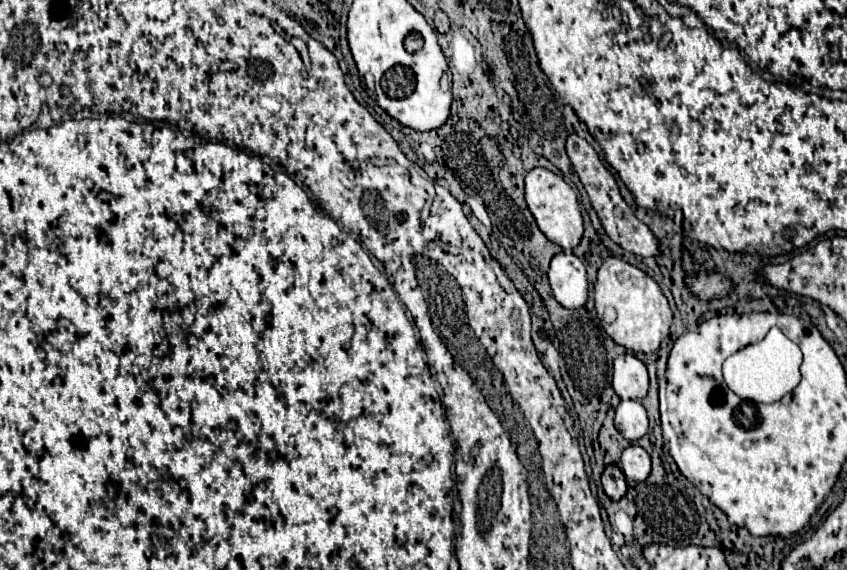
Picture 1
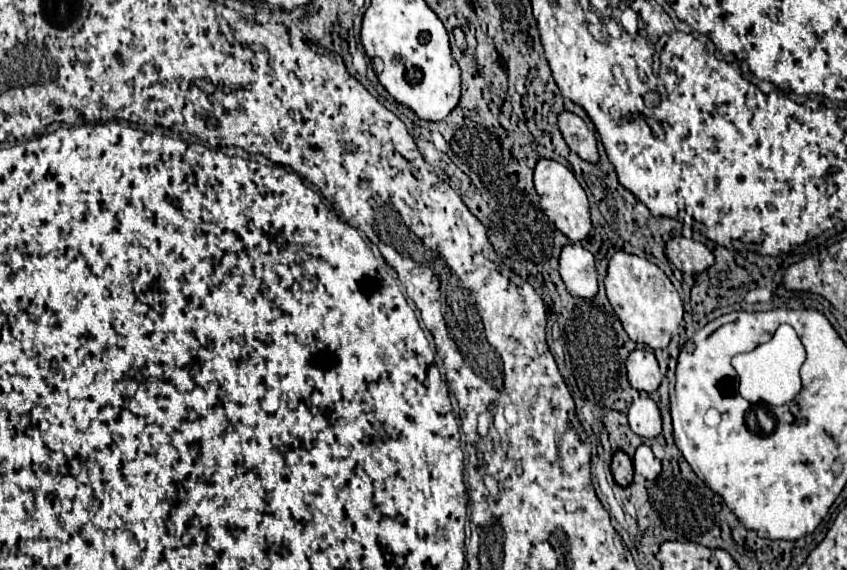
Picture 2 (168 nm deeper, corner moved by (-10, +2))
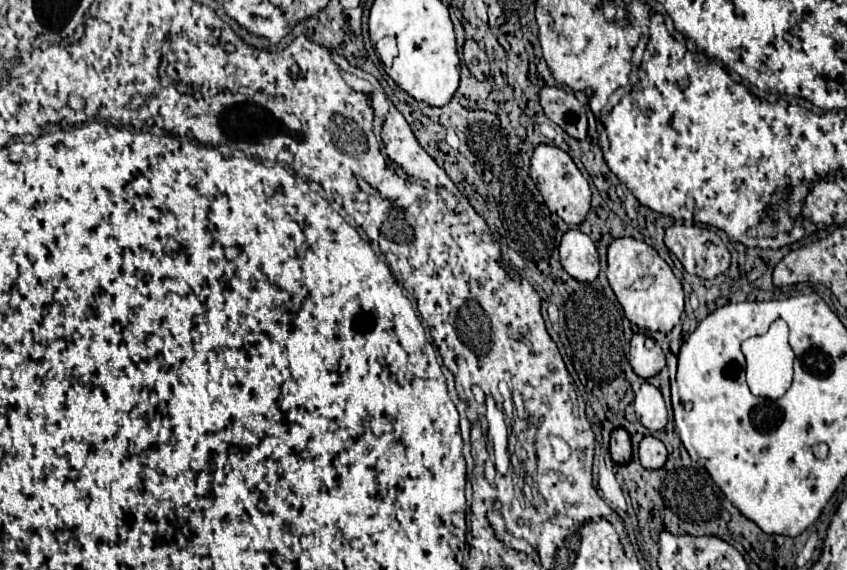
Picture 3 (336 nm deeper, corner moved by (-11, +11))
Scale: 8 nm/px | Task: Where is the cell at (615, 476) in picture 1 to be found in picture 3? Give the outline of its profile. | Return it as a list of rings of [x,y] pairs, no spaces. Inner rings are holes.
[[[615,428],[611,432],[609,452],[617,464],[627,464],[631,460],[631,438],[625,428]]]

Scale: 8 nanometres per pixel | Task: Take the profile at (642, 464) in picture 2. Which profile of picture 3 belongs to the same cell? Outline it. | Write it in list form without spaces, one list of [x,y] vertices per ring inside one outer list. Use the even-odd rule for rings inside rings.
[[[645,436],[639,444],[639,456],[641,456],[643,468],[655,470],[655,468],[663,468],[667,460],[667,450],[665,450],[665,444],[655,436]]]

